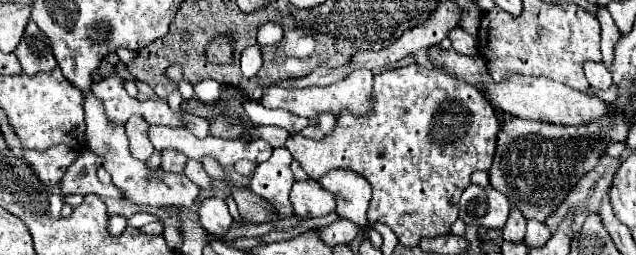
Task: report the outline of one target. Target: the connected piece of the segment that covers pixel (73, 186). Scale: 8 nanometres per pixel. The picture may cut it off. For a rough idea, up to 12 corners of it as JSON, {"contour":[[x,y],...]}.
{"contour":[[84,150],[60,180],[62,194],[124,198],[114,184],[100,184],[102,158]]}

